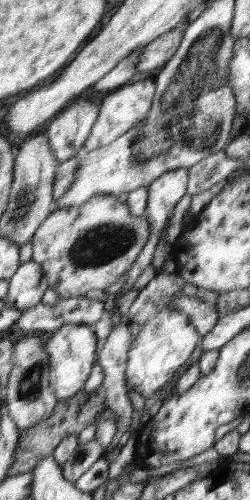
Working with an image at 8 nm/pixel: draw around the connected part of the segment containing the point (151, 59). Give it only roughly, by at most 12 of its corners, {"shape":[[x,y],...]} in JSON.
{"shape":[[185,31],[148,43],[136,70],[154,73],[176,52]]}

